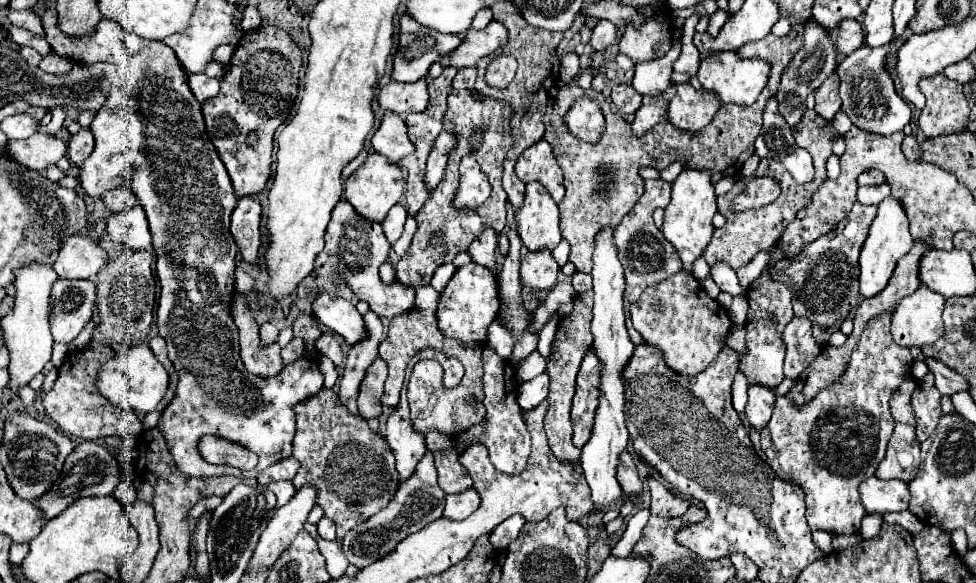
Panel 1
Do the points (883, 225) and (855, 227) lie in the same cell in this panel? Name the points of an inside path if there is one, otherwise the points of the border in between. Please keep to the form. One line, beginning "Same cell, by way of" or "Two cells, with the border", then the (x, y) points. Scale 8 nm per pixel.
Two cells, with the border (861, 300), (858, 283), (858, 259), (862, 245), (869, 235), (871, 224), (876, 218), (877, 206)

